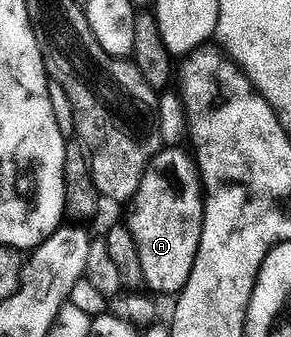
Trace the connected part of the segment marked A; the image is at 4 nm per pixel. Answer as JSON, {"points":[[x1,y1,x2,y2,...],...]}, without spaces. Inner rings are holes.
{"points":[[165,146,155,153,133,196,133,213,127,219,127,227,139,250,144,287,153,294,180,292,191,274,201,237,201,217,205,215,201,177,196,159,183,149,181,146]]}

